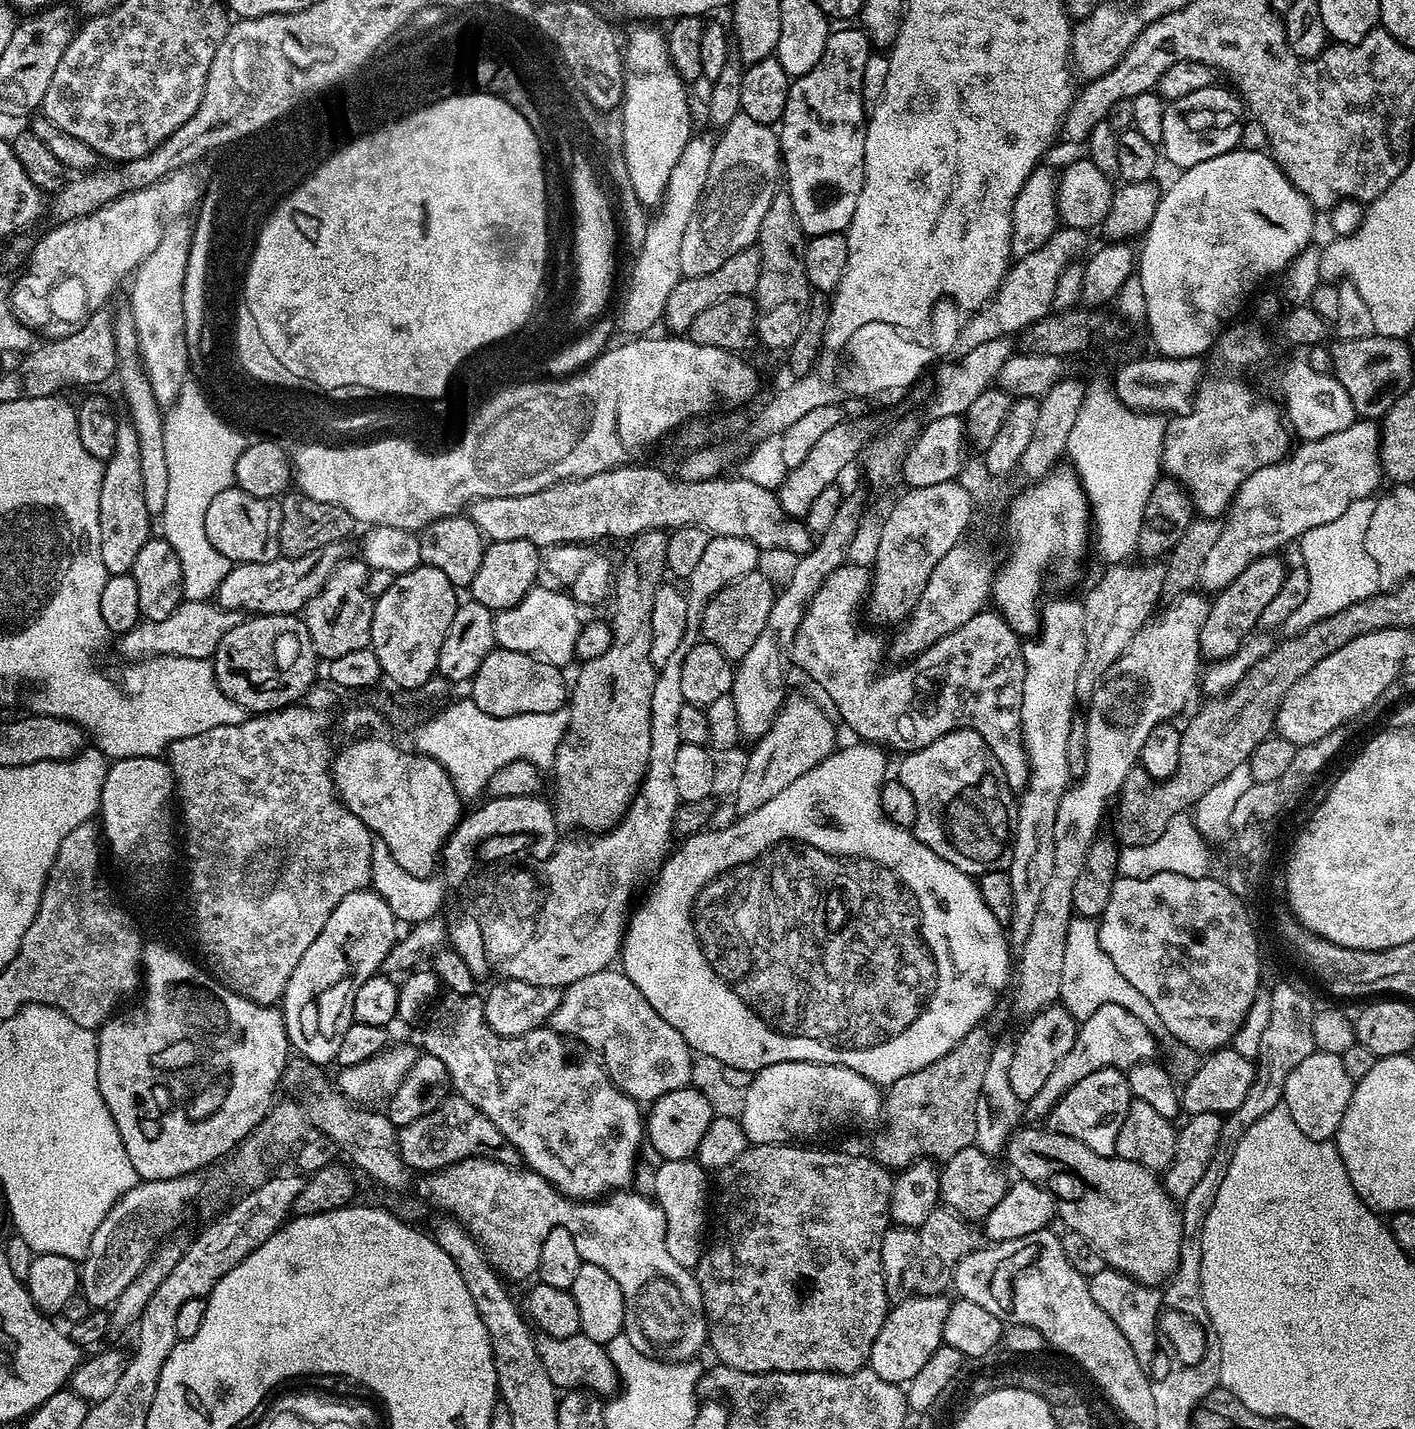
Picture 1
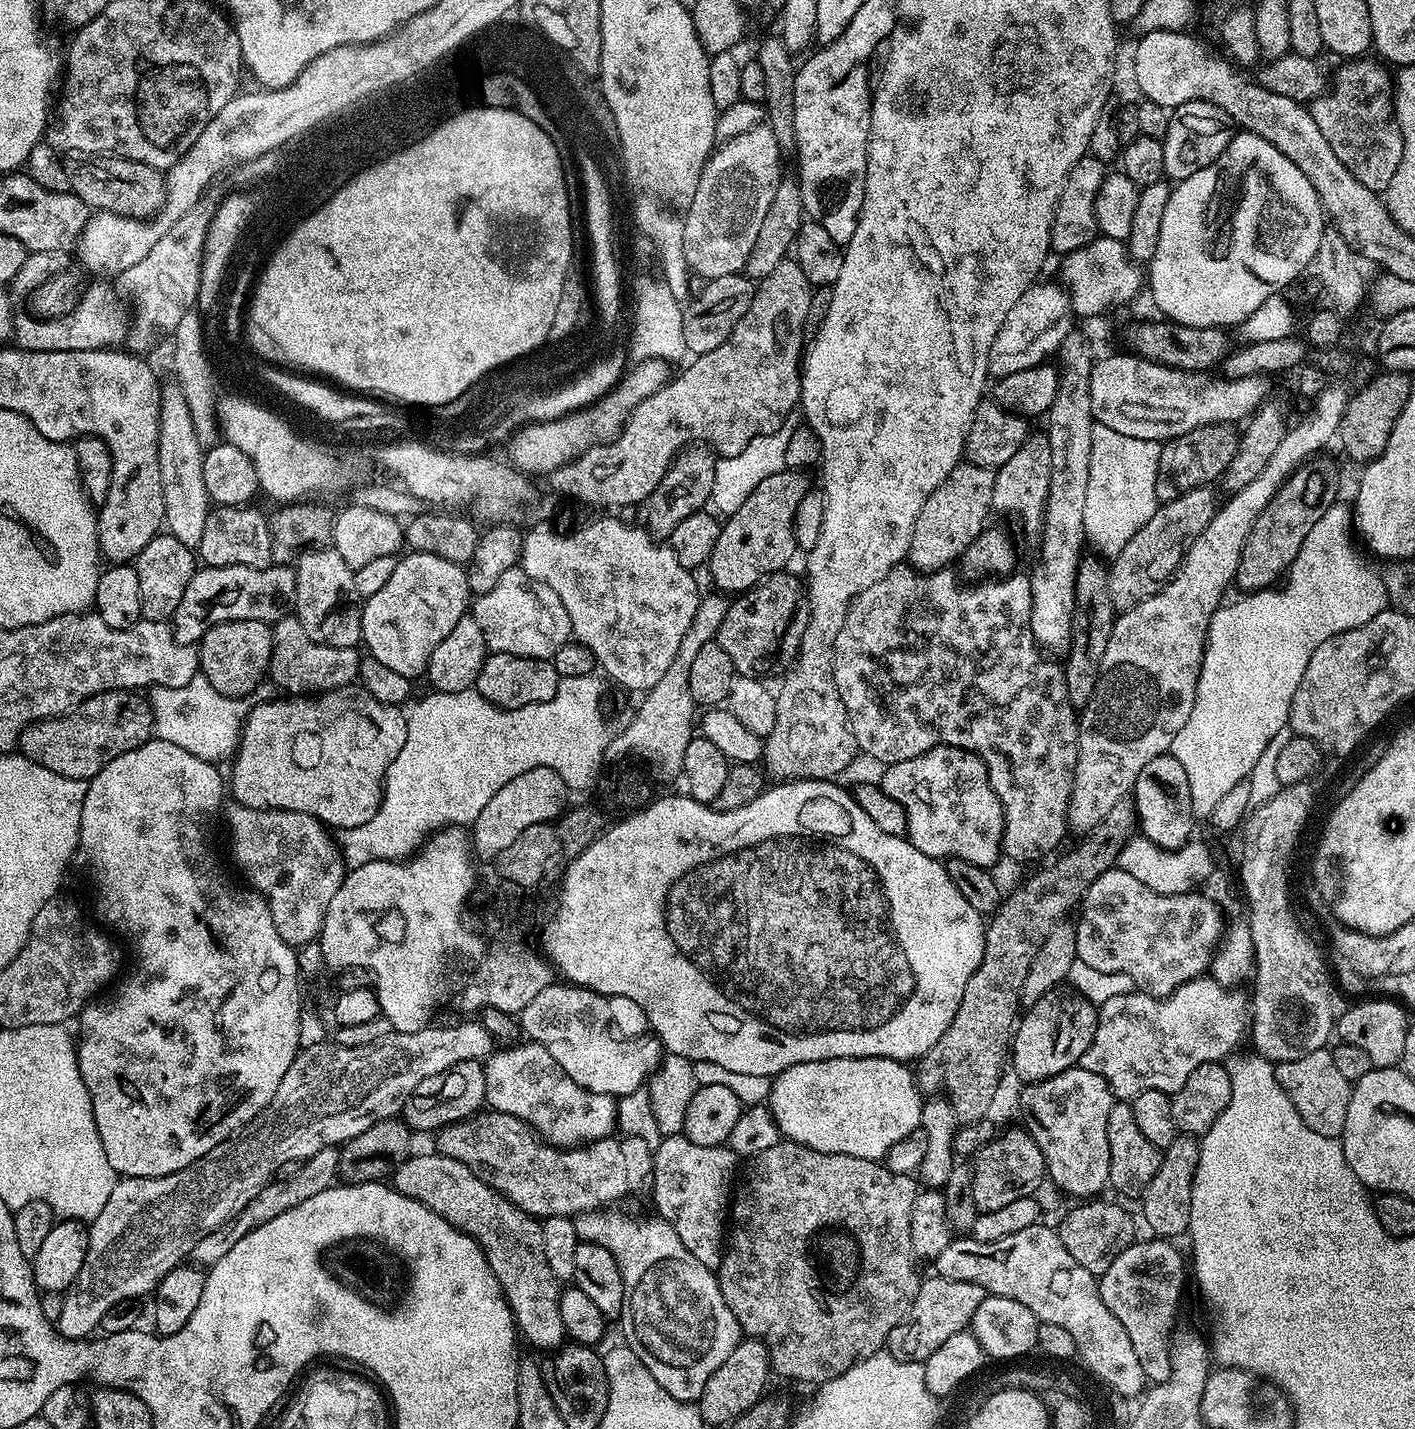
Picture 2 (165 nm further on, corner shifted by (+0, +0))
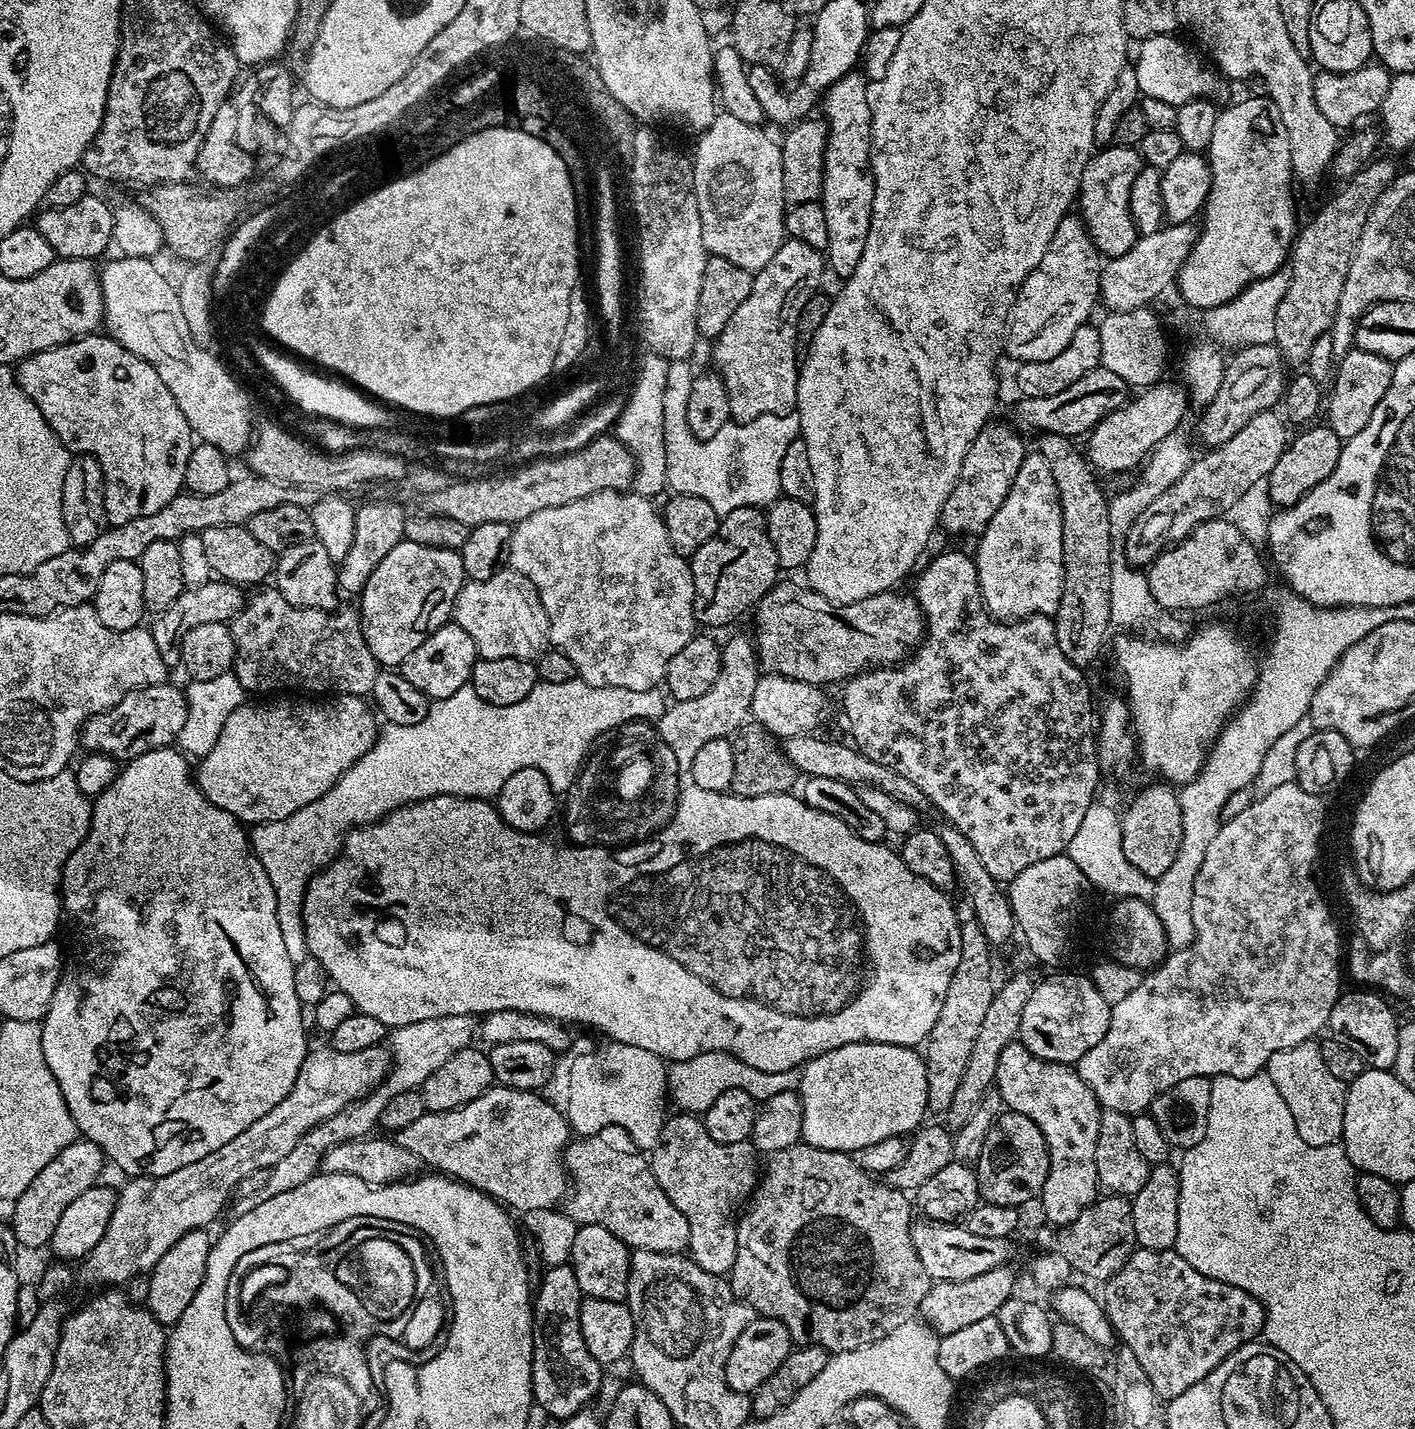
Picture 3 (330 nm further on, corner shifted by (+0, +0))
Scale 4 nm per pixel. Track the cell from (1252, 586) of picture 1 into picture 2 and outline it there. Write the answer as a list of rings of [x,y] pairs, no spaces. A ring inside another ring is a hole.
[[[1320,459],[1305,460],[1281,484],[1280,491],[1274,493],[1266,510],[1258,514],[1246,538],[1246,546],[1242,546],[1235,587],[1244,588],[1240,590],[1245,593],[1273,587],[1287,573],[1294,558],[1298,558],[1298,550],[1302,550],[1302,542],[1306,542],[1306,534],[1310,534],[1314,522],[1318,522],[1322,514],[1326,514],[1331,504],[1337,503],[1336,491],[1340,488],[1340,472],[1334,461]]]

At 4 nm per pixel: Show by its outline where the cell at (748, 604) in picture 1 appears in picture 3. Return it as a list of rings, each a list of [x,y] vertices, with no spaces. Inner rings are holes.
[[[776,583],[754,609],[754,645],[759,667],[765,673],[773,672],[786,678],[829,686],[828,684],[839,685],[841,682],[847,682],[869,668],[901,663],[925,639],[926,621],[915,595],[908,593],[907,596],[900,591],[874,594],[870,598],[862,598],[862,602],[832,604],[826,598],[822,598],[822,594],[809,588],[807,583]]]

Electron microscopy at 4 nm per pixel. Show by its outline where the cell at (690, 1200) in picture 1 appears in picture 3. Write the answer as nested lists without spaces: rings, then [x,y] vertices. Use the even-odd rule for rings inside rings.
[[[674,1114],[669,1115],[661,1128],[661,1136],[658,1142],[650,1151],[650,1163],[654,1170],[654,1178],[658,1178],[658,1186],[662,1186],[662,1190],[666,1190],[666,1198],[670,1198],[670,1202],[674,1202],[674,1206],[678,1206],[678,1210],[682,1210],[686,1222],[690,1222],[690,1242],[686,1249],[687,1255],[702,1270],[706,1270],[706,1274],[714,1274],[715,1276],[727,1277],[734,1266],[734,1258],[736,1257],[736,1221],[738,1213],[745,1207],[746,1201],[755,1192],[758,1183],[758,1168],[756,1172],[756,1159],[758,1153],[756,1148],[747,1139],[729,1140],[728,1143],[714,1142],[714,1138],[710,1138],[710,1134],[706,1130],[703,1119],[696,1114]]]

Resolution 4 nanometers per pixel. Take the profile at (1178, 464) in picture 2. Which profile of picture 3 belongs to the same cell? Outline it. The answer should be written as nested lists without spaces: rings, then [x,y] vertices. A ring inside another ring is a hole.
[[[1275,343],[1246,345],[1233,356],[1236,357],[1227,361],[1221,388],[1214,394],[1213,400],[1203,407],[1204,414],[1196,428],[1201,442],[1208,444],[1204,446],[1209,449],[1230,442],[1230,438],[1234,438],[1234,434],[1238,434],[1238,430],[1242,430],[1242,426],[1254,418],[1254,414],[1275,409],[1284,398],[1286,365],[1284,355]]]

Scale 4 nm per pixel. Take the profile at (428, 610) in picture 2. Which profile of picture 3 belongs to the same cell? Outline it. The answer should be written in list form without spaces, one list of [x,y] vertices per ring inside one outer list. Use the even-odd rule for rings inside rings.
[[[400,540],[398,546],[378,562],[374,574],[370,574],[370,582],[366,582],[358,596],[362,634],[377,665],[388,670],[399,669],[400,663],[410,658],[434,630],[449,623],[458,590],[465,583],[459,552]]]

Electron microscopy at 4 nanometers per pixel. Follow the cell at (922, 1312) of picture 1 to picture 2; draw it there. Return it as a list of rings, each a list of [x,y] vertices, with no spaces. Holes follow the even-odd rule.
[[[932,1274],[932,1277],[921,1279],[920,1289],[908,1311],[892,1327],[886,1341],[887,1351],[899,1360],[927,1360],[950,1334],[965,1331],[971,1325],[974,1310],[984,1301],[986,1293],[977,1284],[965,1280],[947,1280],[942,1275]]]

